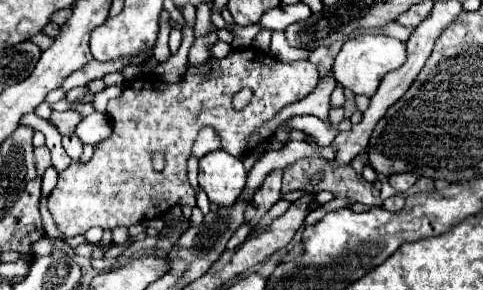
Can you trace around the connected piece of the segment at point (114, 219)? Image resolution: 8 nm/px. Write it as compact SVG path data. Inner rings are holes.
M254 47L246 49L234 49L230 51L224 59L214 59L210 57L202 65L188 67L184 77L178 83L164 83L154 75L148 77L138 77L130 81L124 87L124 93L118 99L112 99L108 103L106 113L112 119L112 135L104 141L100 141L94 149L94 157L88 163L74 163L68 169L60 171L58 183L54 191L48 197L48 209L52 213L52 219L60 231L62 237L76 237L84 235L90 227L102 227L106 229L116 229L120 225L130 227L136 223L146 223L150 219L160 219L170 211L172 205L196 205L196 193L192 187L186 187L186 161L190 157L192 143L198 135L198 131L206 125L214 127L216 133L220 135L222 149L234 157L244 157L252 145L250 139L256 135L258 127L264 123L272 121L286 105L296 103L304 99L308 93L316 89L320 81L320 73L314 63L310 61L292 61L292 63L282 63L274 59L270 53L264 53ZM244 85L254 89L254 97L248 103L246 111L236 111L230 103L232 95L240 91ZM154 153L162 153L164 157L164 169L154 171L152 159Z

